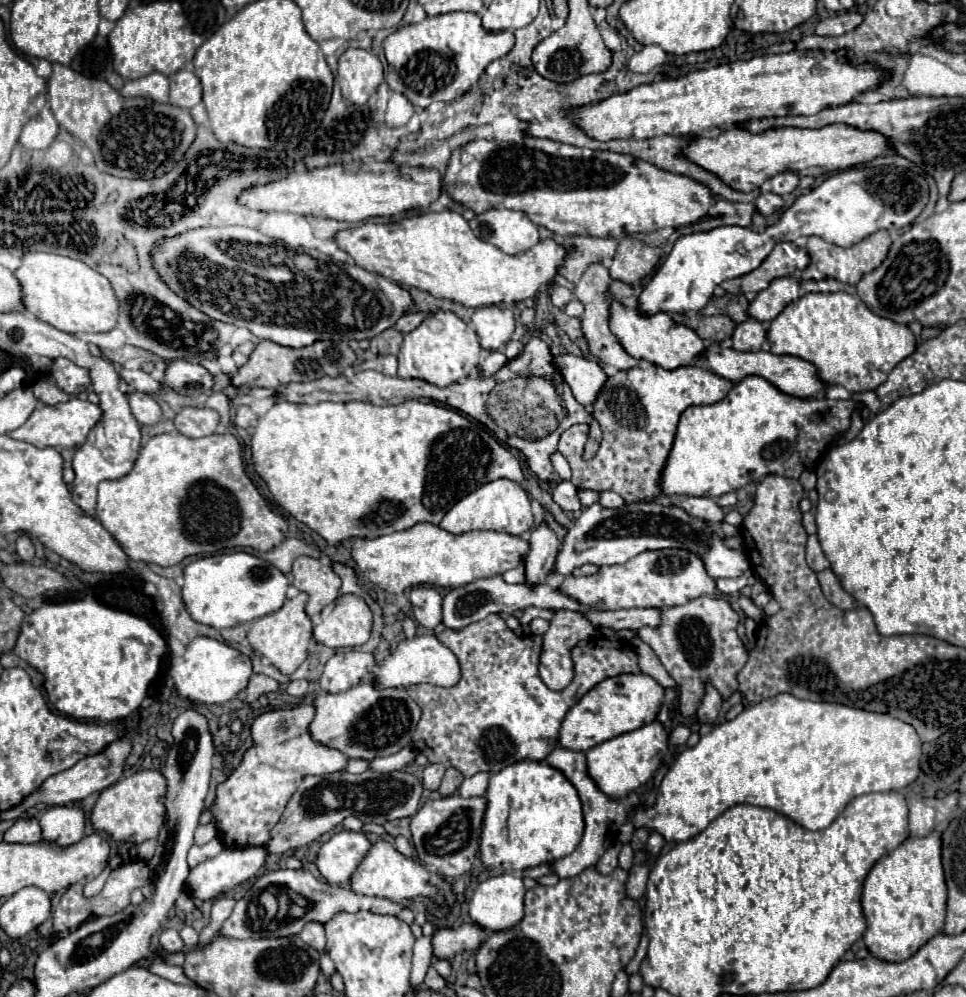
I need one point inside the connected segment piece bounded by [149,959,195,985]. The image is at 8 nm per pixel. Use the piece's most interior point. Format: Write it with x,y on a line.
175,974

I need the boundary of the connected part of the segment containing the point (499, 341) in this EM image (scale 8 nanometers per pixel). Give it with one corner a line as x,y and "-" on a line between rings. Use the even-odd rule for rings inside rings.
497,305
475,309
471,323
477,329
481,347
487,351
501,349
513,337
513,331
515,331
513,311

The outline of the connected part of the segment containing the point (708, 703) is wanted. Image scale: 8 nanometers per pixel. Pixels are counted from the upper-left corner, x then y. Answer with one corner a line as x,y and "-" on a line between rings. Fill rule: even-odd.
705,683
705,695
701,699
701,705
697,709
697,717
701,723
713,723
717,719
717,713
721,709
721,695
719,691
711,685
711,683

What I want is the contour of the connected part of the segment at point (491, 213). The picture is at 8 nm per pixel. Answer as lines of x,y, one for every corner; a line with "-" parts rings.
489,209
475,215
469,225
477,237
509,255
525,253
539,241
537,225
525,213
513,209

